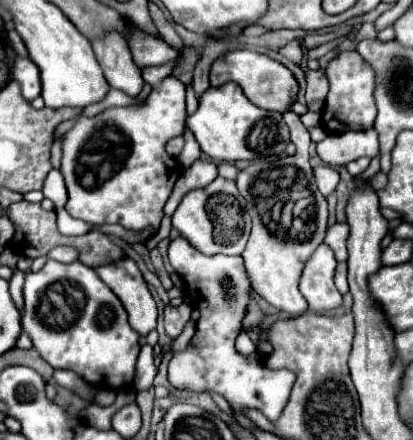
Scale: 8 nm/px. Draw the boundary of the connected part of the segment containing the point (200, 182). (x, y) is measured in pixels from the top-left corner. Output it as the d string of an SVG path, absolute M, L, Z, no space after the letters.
M196 160L190 168L186 168L182 172L182 176L176 180L174 188L172 188L172 194L164 206L164 216L172 216L176 206L180 204L182 196L188 192L188 190L194 190L194 188L204 188L208 182L212 182L214 178L218 176L218 170L216 170L216 164L214 162L208 162L208 160Z

